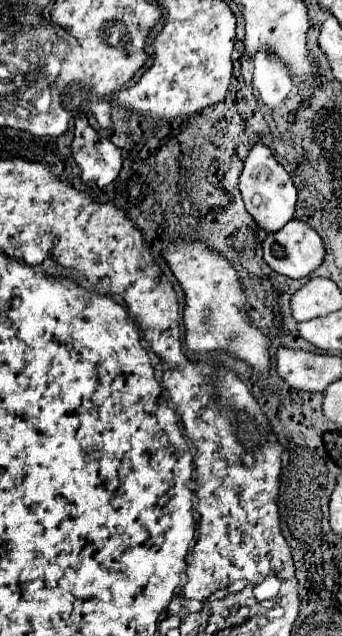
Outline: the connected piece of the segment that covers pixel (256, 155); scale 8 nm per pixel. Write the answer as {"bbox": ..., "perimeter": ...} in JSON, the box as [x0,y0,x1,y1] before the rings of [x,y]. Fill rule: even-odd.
{"bbox":[239,145,297,233],"perimeter":[[[255,145],[249,151],[243,173],[239,177],[239,191],[243,195],[247,213],[255,219],[259,229],[263,229],[265,233],[275,233],[283,225],[287,225],[287,221],[293,219],[295,203],[297,203],[297,189],[295,189],[289,173],[283,169],[283,165],[279,165],[275,161],[269,147]]]}

